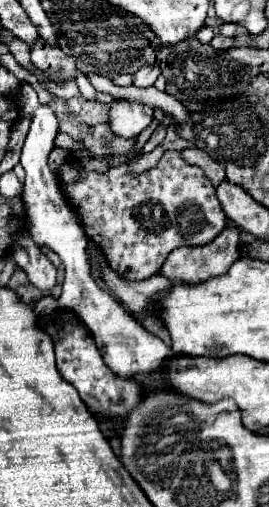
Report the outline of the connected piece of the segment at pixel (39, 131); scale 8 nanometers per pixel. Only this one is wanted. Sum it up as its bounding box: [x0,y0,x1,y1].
[19,84,172,382]

